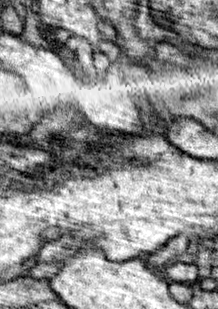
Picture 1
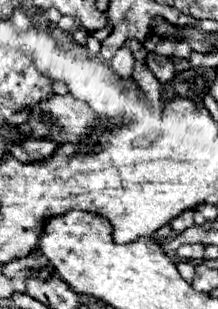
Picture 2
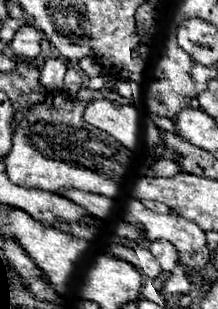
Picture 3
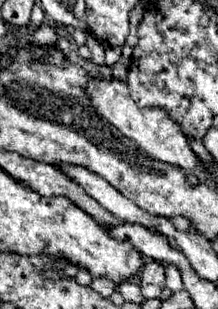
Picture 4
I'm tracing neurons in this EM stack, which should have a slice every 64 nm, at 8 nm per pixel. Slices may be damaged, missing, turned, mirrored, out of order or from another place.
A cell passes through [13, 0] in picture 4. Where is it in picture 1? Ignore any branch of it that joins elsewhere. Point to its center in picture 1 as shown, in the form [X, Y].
[11, 20]

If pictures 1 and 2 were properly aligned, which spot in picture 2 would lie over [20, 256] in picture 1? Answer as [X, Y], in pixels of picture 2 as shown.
[26, 244]

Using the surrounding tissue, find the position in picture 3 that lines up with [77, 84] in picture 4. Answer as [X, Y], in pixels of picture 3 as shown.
[89, 117]

